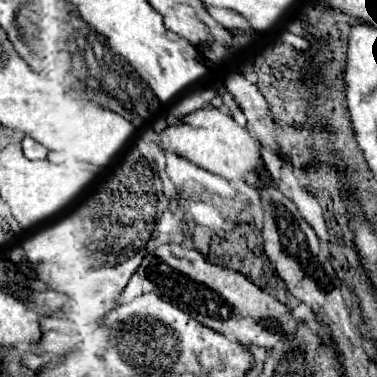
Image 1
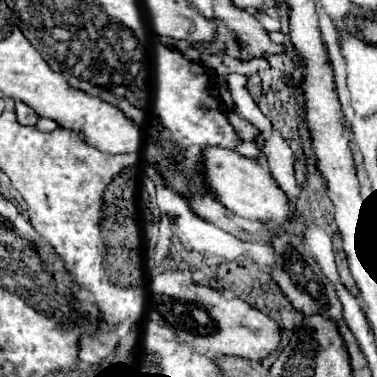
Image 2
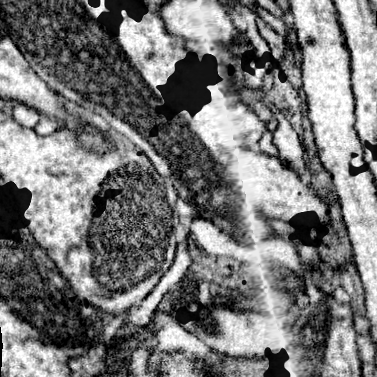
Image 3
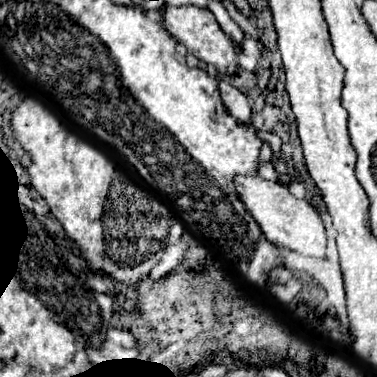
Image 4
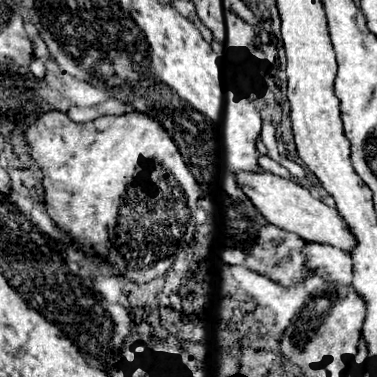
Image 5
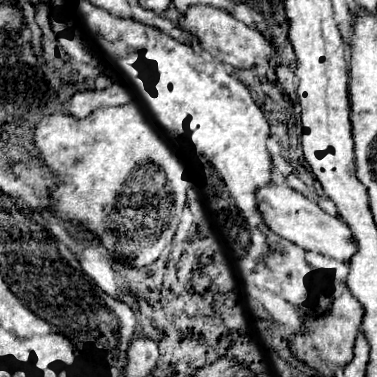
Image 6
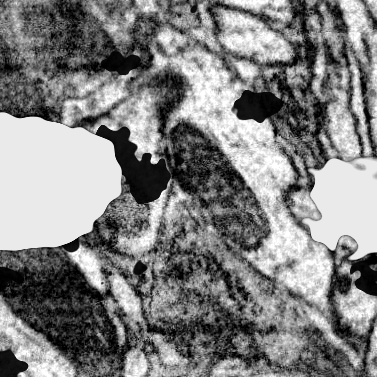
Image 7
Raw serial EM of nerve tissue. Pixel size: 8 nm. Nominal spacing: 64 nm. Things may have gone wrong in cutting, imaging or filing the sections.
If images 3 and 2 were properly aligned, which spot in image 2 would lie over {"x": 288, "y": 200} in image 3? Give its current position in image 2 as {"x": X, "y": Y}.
{"x": 278, "y": 207}

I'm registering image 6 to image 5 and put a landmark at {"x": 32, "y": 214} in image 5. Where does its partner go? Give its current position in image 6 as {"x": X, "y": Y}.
{"x": 27, "y": 210}

